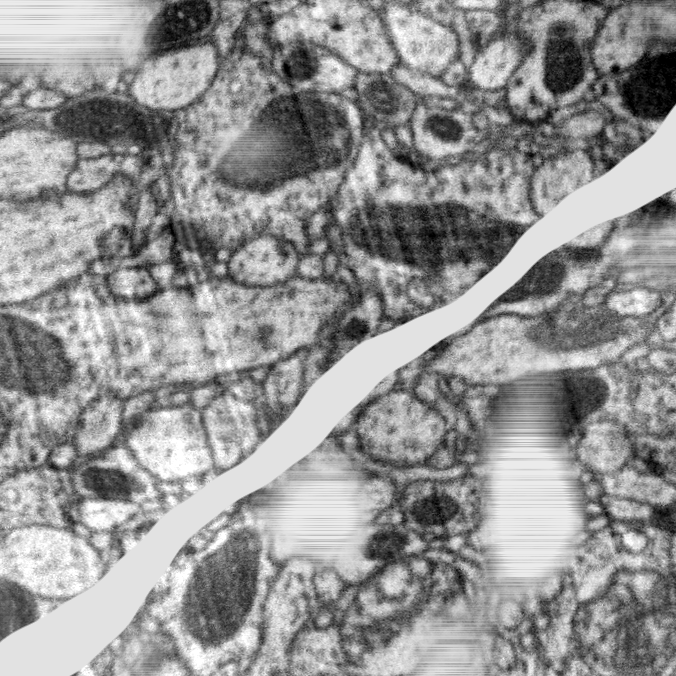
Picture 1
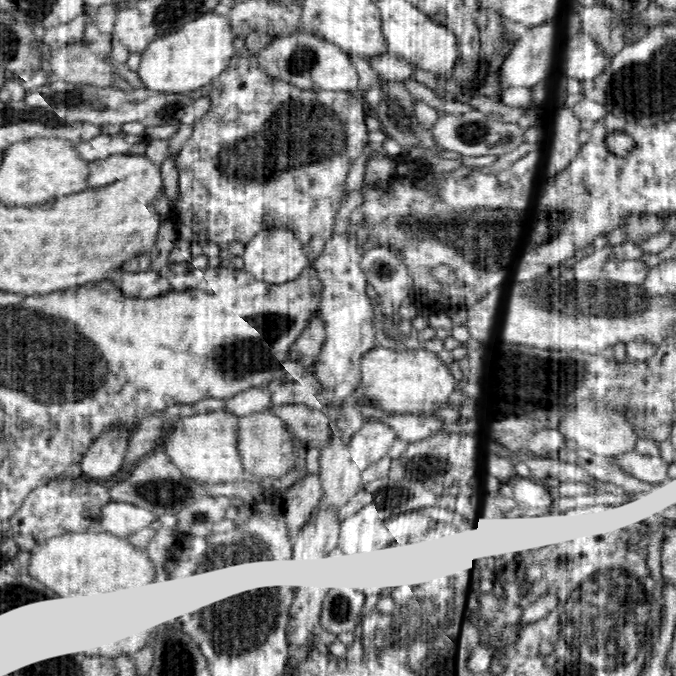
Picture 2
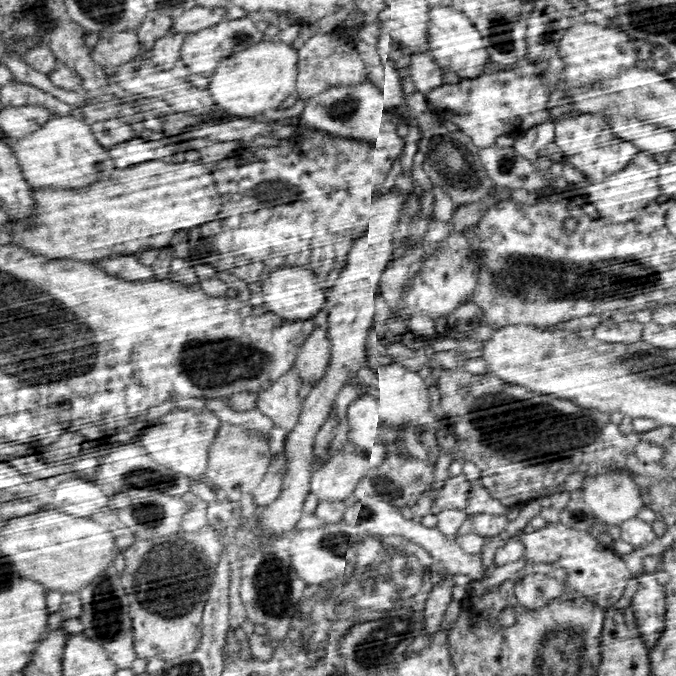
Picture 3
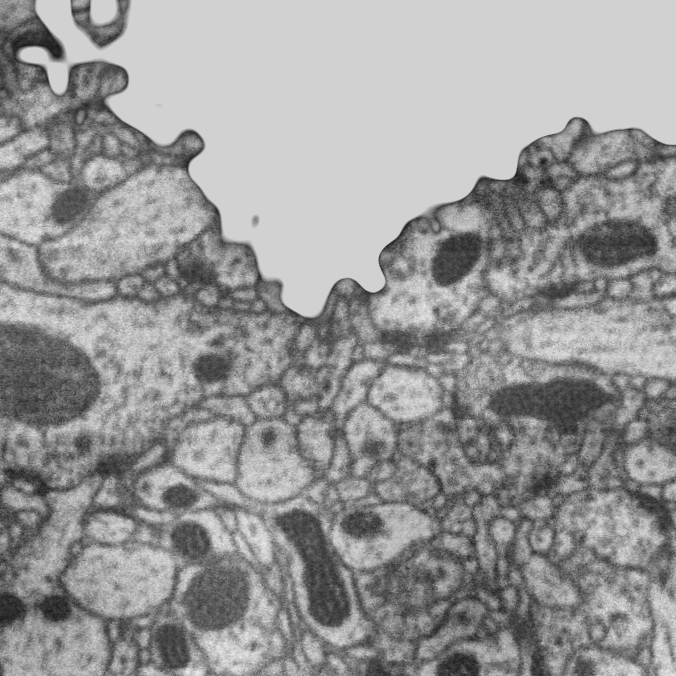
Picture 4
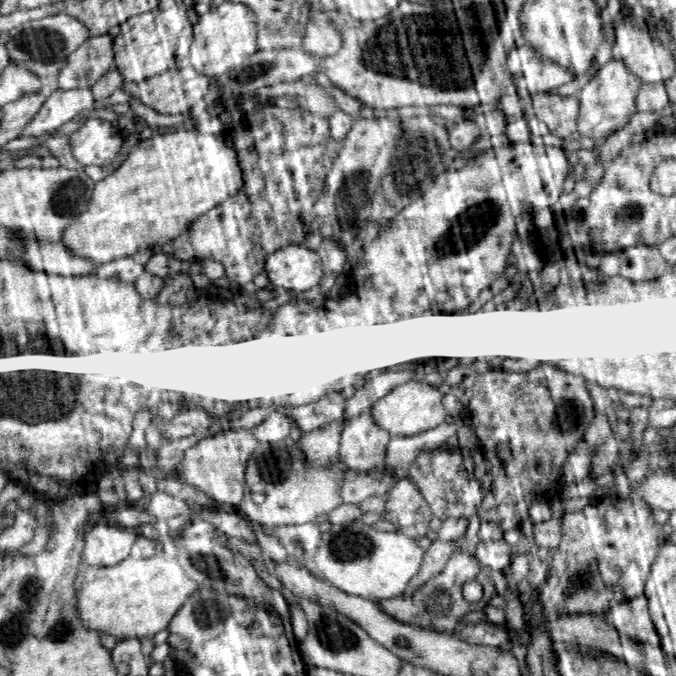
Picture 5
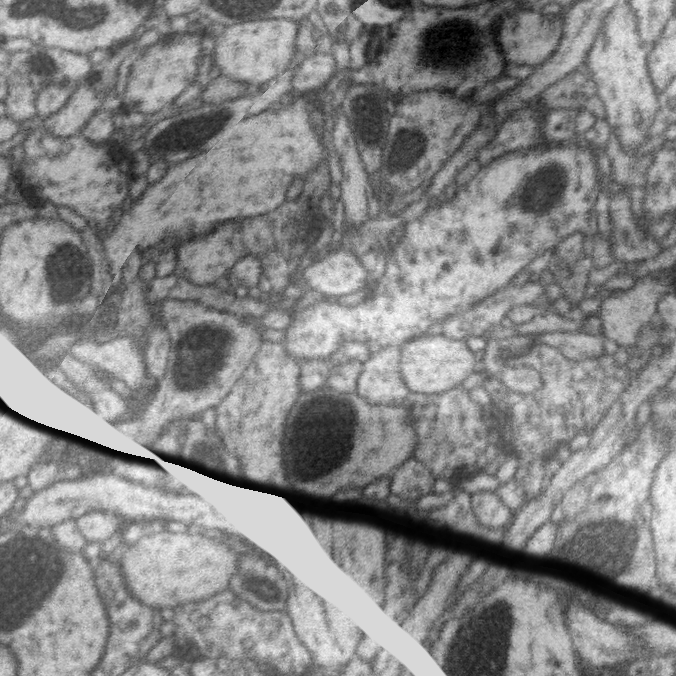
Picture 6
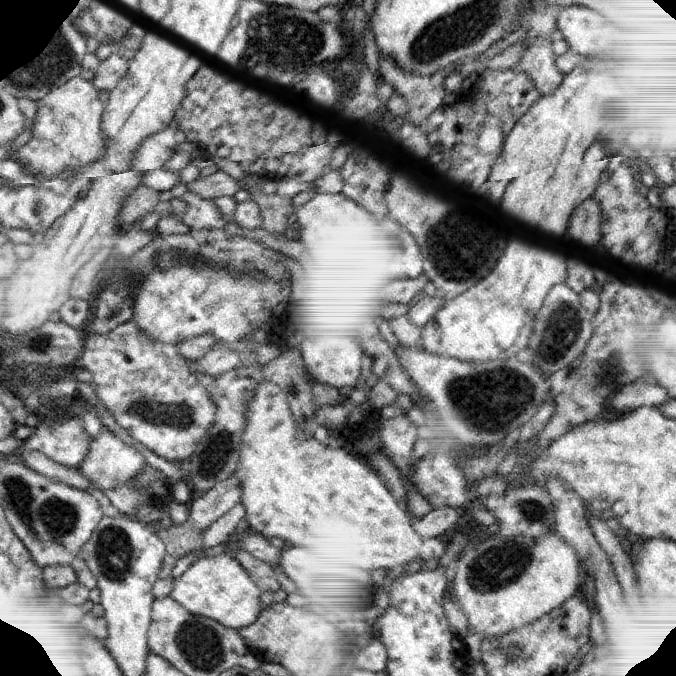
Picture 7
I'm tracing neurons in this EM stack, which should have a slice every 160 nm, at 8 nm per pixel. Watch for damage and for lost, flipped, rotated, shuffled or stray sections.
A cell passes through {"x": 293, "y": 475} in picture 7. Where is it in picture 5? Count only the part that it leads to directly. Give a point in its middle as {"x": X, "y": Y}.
{"x": 166, "y": 182}

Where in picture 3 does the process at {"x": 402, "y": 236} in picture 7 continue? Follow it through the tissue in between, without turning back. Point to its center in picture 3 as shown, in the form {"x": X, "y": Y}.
{"x": 336, "y": 480}

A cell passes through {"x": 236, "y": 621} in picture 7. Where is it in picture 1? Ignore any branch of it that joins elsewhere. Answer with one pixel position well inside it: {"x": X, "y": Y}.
{"x": 173, "y": 81}

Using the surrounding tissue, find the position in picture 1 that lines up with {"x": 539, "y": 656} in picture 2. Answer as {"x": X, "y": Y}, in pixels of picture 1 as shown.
{"x": 560, "y": 665}

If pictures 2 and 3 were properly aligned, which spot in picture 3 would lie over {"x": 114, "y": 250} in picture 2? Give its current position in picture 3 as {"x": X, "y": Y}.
{"x": 123, "y": 239}

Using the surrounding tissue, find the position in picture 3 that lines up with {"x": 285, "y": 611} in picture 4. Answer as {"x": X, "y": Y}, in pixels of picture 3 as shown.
{"x": 231, "y": 612}

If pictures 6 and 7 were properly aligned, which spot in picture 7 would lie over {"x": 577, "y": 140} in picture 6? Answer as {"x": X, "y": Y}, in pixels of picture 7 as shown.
{"x": 90, "y": 303}

